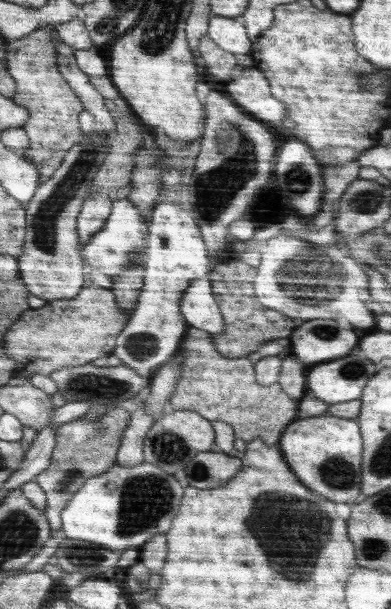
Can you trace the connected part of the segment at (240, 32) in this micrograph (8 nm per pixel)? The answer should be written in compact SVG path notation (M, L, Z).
M214 16L209 20L206 33L225 51L240 56L247 55L252 49L252 40L248 38L247 28L234 18Z

